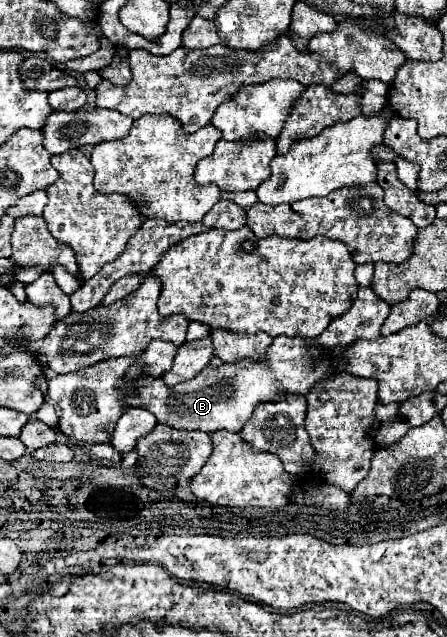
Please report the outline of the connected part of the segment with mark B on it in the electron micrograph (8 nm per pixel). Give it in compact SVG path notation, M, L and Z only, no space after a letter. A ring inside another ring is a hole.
M370 286L358 288L358 296L352 300L352 306L334 318L328 328L316 338L302 336L276 336L266 350L266 356L260 360L238 360L226 362L220 368L206 366L196 378L186 380L174 388L166 388L162 378L142 376L138 366L128 370L128 378L138 378L138 396L128 398L126 404L134 408L150 410L160 424L178 428L178 430L228 430L240 432L254 408L262 402L282 400L288 394L306 396L310 388L328 378L334 372L340 372L346 364L344 350L348 350L356 340L376 340L380 338L380 326L390 312L390 304L380 300ZM316 346L320 356L312 360L310 348Z

